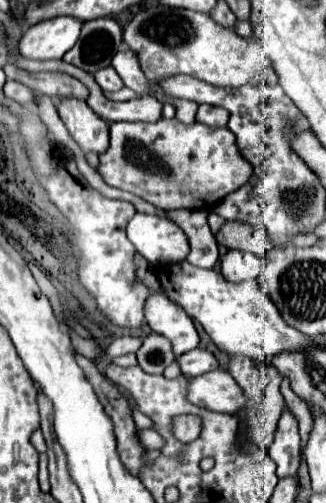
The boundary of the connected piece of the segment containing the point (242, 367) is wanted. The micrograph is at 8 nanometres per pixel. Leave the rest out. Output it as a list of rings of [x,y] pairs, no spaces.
[[[232,354],[228,360],[228,372],[238,382],[238,386],[244,390],[248,398],[246,414],[248,414],[248,438],[254,444],[270,446],[274,442],[274,430],[280,420],[282,408],[284,408],[284,396],[280,394],[280,372],[266,362],[254,362],[252,358],[244,358],[242,354]]]

